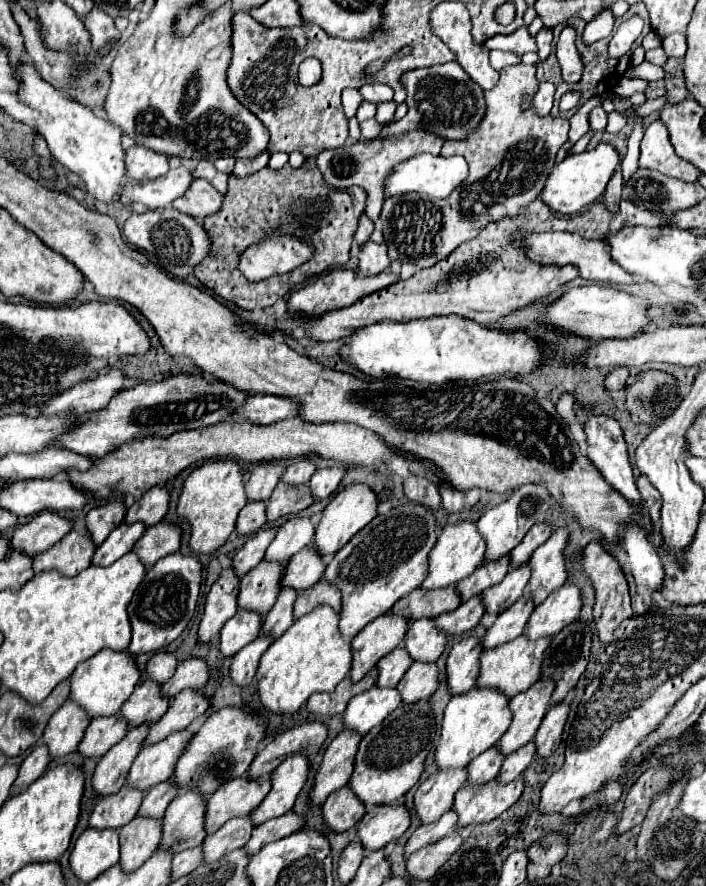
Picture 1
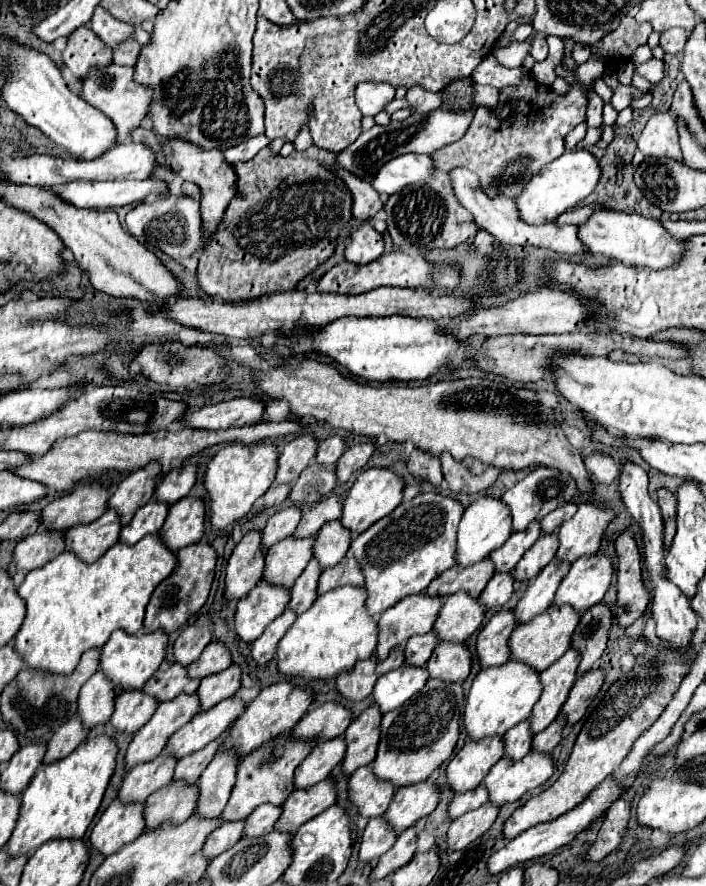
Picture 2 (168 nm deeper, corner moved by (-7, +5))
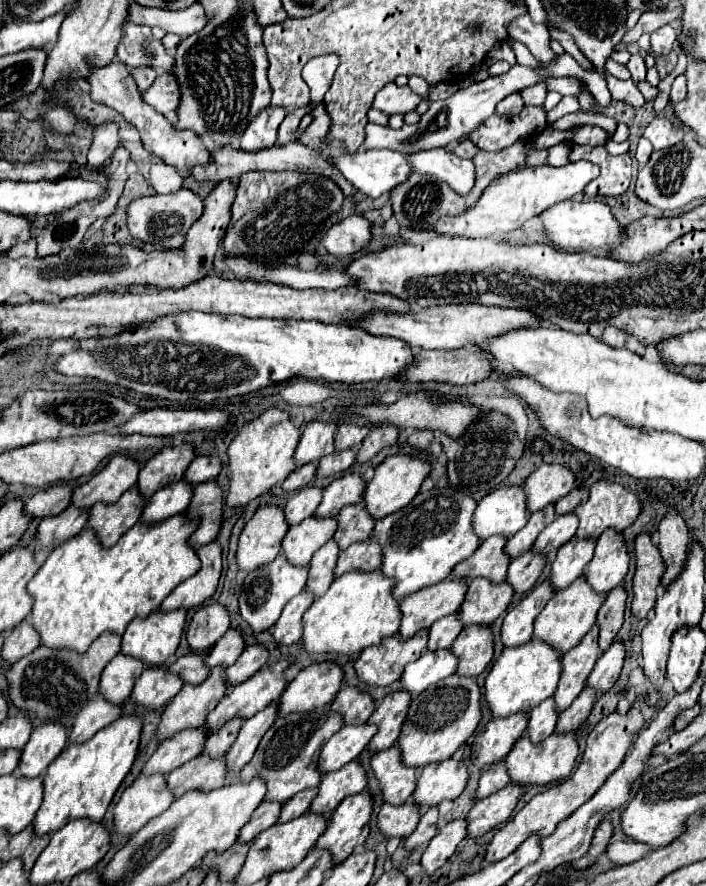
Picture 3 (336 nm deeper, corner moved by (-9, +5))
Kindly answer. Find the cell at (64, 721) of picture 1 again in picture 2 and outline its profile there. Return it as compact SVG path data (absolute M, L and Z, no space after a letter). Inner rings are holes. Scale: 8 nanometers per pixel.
M97 671L81 689L79 695L79 717L85 727L105 723L113 715L113 705L121 689L113 689L101 671Z

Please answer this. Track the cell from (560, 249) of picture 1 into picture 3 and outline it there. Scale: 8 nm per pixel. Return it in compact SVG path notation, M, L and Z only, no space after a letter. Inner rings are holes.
M453 147L447 149L429 149L409 155L411 165L415 165L417 173L429 173L441 181L445 181L455 193L467 195L475 185L475 165L469 159L459 159L453 155Z

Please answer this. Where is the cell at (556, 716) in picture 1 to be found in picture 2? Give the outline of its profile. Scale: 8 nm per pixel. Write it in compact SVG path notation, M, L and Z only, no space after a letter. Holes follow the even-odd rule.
M593 669L589 673L585 673L585 677L577 677L577 681L569 693L569 699L561 709L567 715L569 725L575 725L585 715L587 707L597 697L603 683L605 683L605 673L601 669Z

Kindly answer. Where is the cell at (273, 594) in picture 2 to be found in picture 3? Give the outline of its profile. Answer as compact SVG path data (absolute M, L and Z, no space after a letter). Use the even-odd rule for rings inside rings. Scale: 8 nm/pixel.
M279 555L275 561L271 561L269 565L263 565L261 569L251 571L245 581L243 581L243 589L239 595L239 611L241 617L247 621L247 625L255 631L267 631L269 627L275 625L275 621L279 619L283 607L303 591L307 581L307 567L293 567L287 563L287 559L283 555Z

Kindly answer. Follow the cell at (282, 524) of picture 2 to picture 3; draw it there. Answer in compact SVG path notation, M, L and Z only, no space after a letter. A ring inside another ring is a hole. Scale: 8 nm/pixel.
M307 487L297 491L287 503L285 503L285 521L289 525L299 525L303 519L311 517L321 501L321 489L319 487Z

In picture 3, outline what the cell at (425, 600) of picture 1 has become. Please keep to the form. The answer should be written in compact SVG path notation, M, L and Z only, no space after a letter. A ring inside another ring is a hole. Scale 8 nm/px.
M489 537L479 545L479 549L467 561L455 565L451 577L457 579L485 577L495 585L505 581L509 565L509 557L503 553L505 543L507 543L505 537Z

